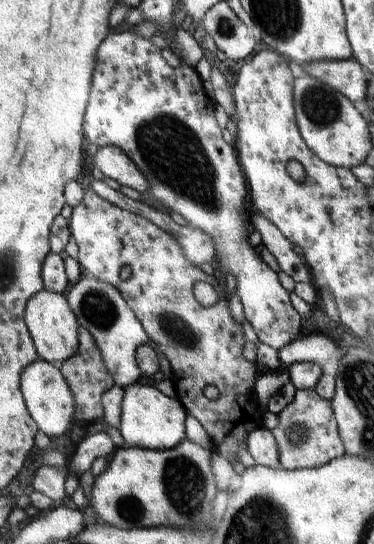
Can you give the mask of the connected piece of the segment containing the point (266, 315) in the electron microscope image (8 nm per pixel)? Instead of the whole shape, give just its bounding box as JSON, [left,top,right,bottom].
[83,29,302,351]

